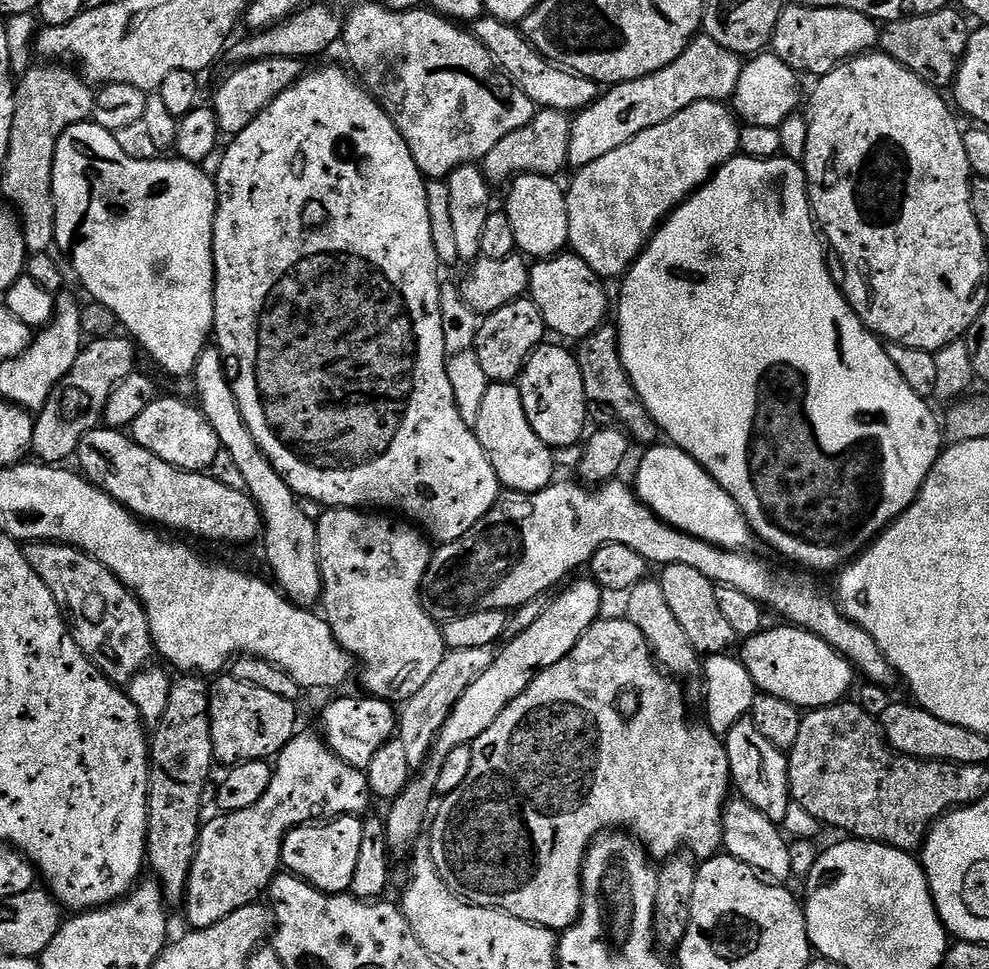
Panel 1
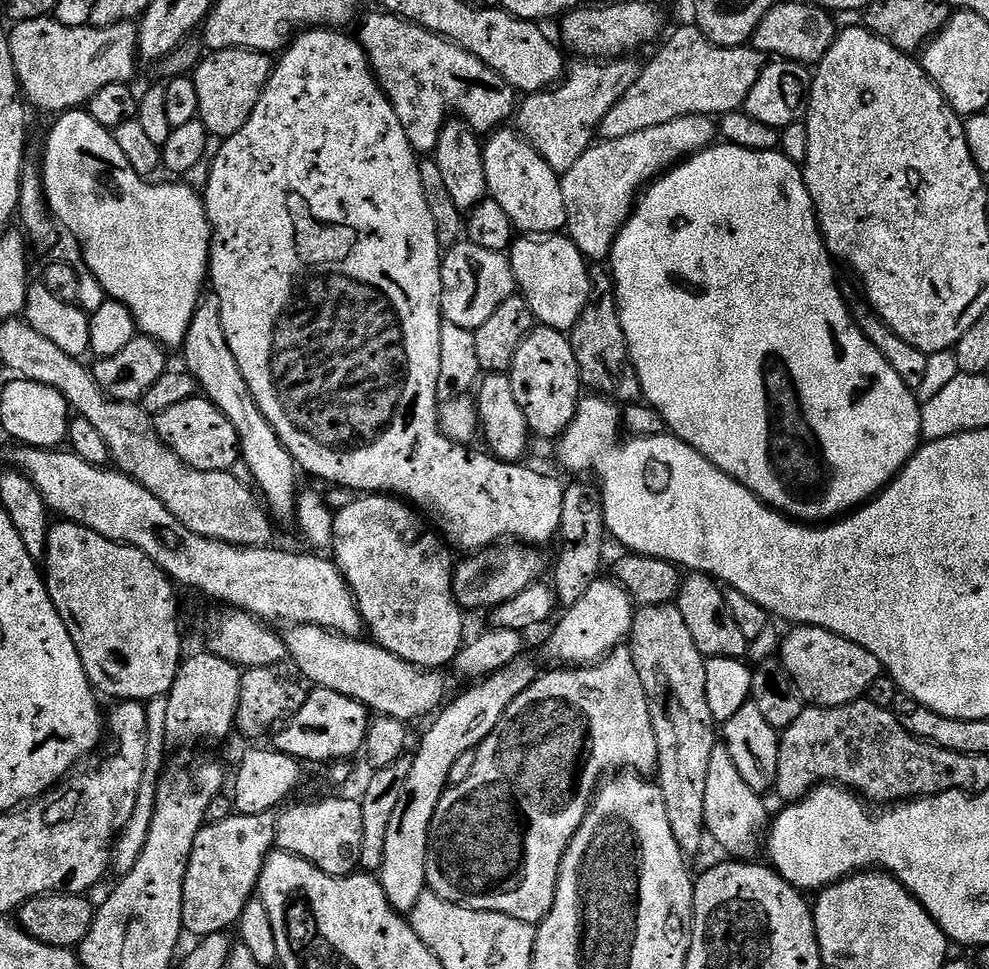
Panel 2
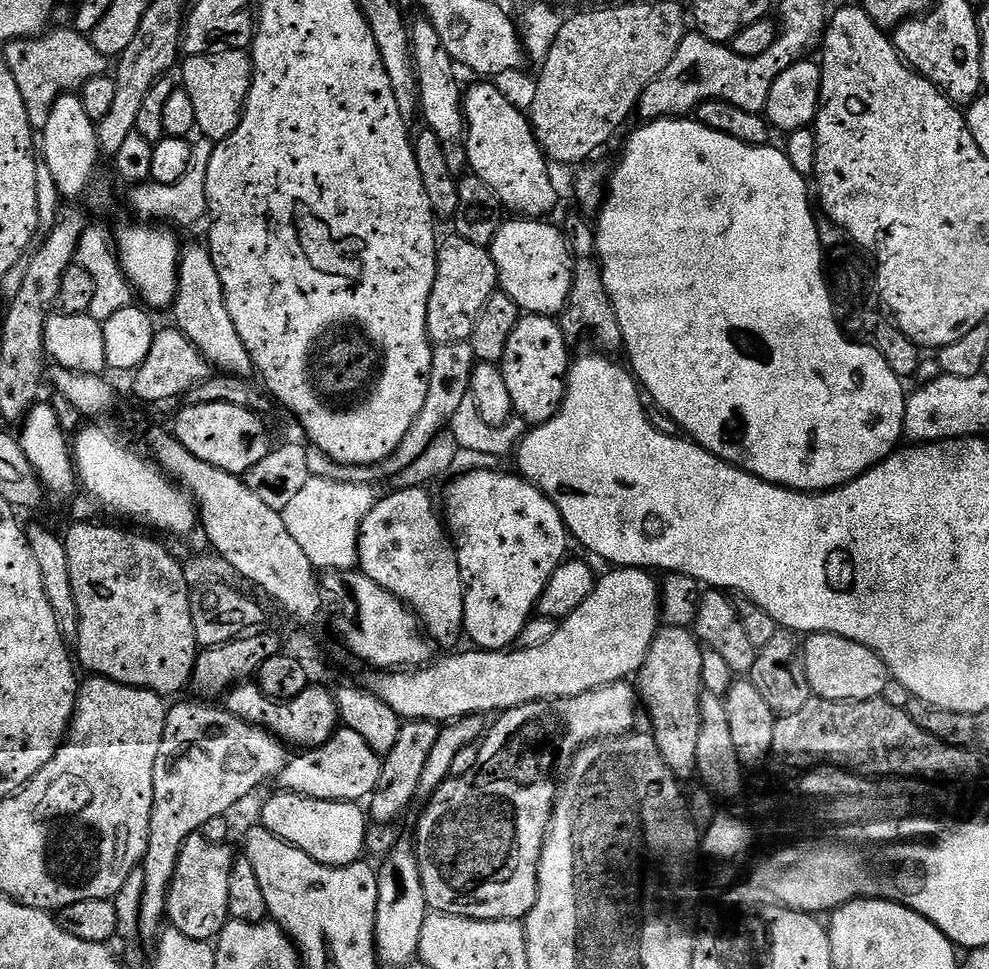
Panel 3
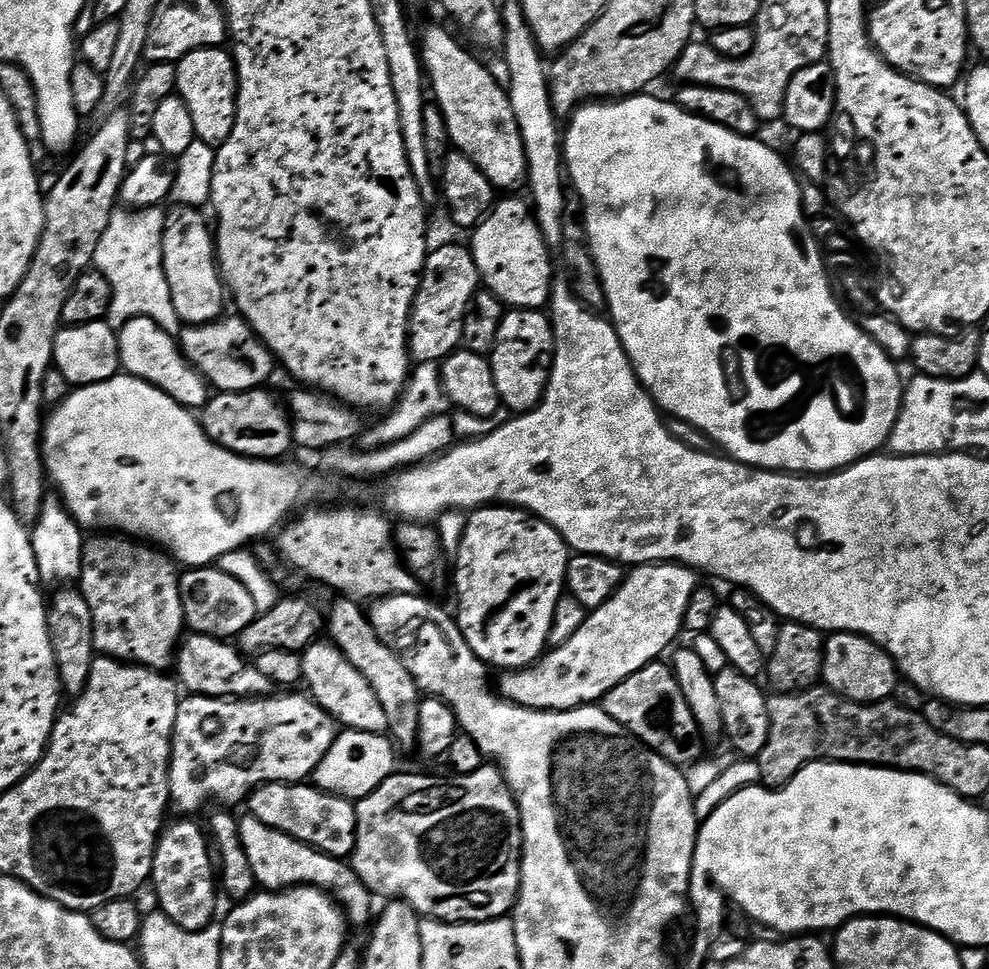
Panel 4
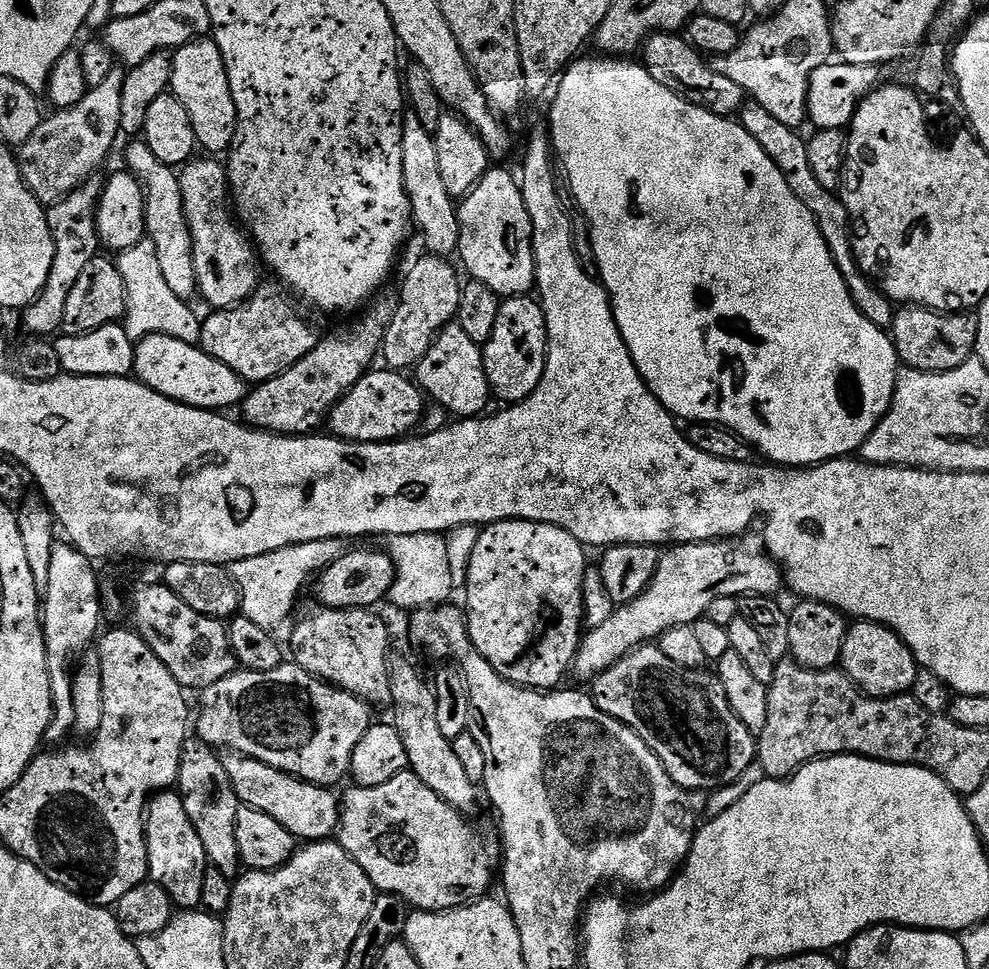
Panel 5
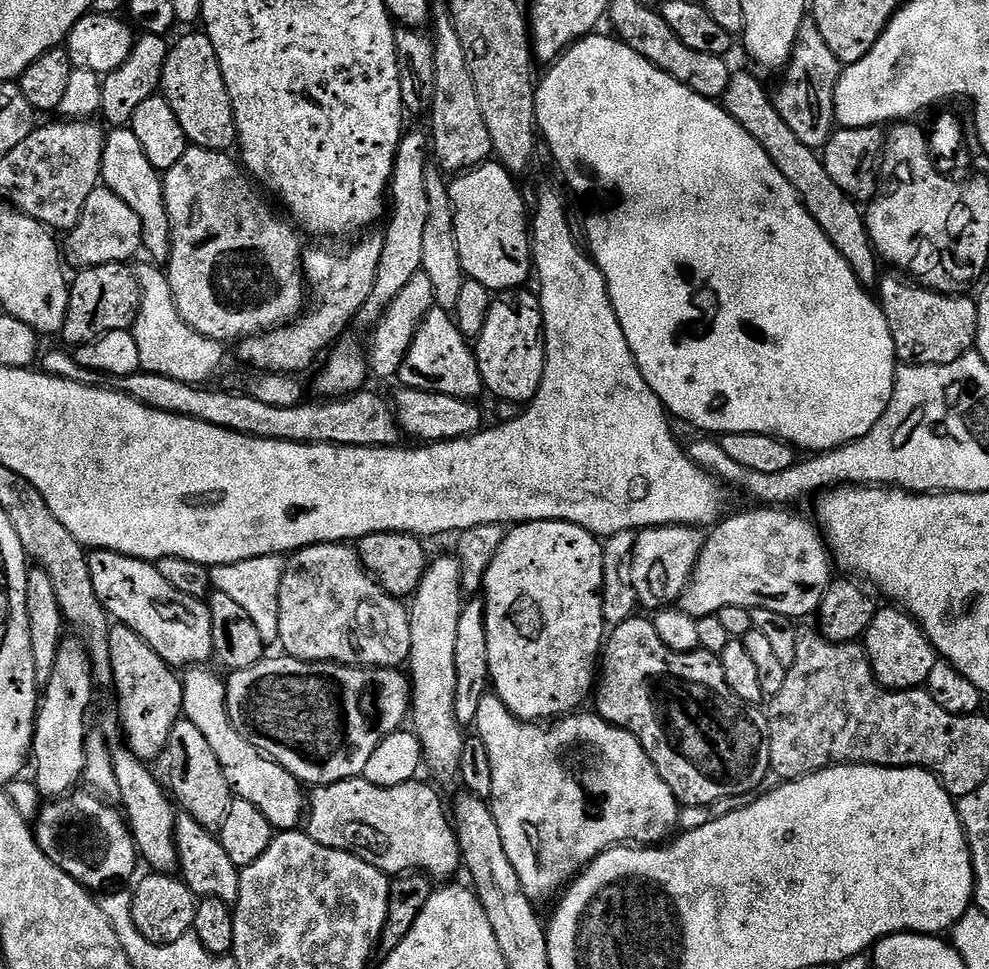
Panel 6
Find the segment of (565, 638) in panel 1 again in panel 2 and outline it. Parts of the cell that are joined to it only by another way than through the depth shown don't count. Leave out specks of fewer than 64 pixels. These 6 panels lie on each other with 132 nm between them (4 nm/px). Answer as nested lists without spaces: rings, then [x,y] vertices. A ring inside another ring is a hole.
[[[519,658],[512,664],[506,665],[500,672],[473,683],[476,685],[469,692],[462,693],[453,704],[451,702],[445,703],[435,717],[437,720],[425,730],[424,737],[421,738],[416,752],[414,748],[410,774],[406,778],[406,790],[402,790],[402,794],[398,798],[398,806],[390,818],[390,827],[386,830],[386,858],[382,858],[382,866],[378,873],[382,890],[386,894],[390,906],[394,906],[396,912],[411,914],[418,898],[426,891],[428,883],[426,878],[428,835],[434,818],[434,810],[438,810],[438,802],[450,787],[448,779],[454,762],[458,762],[458,758],[462,758],[462,754],[479,748],[480,743],[494,730],[494,726],[498,726],[498,722],[502,718],[502,714],[506,714],[510,702],[514,702],[514,698],[518,698],[518,694],[522,694],[536,681],[538,670],[535,670],[531,662],[526,659]]]

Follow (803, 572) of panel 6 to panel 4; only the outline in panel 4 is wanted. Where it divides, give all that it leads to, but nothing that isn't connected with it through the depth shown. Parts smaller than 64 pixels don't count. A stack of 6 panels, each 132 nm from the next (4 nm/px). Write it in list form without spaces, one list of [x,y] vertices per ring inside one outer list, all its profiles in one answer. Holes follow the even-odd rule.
[[[675,562],[635,565],[625,575],[624,583],[602,606],[587,613],[581,628],[561,645],[545,651],[544,655],[528,668],[508,670],[503,673],[498,692],[511,704],[519,708],[533,708],[539,712],[565,712],[571,708],[581,708],[584,704],[603,701],[604,695],[618,682],[626,682],[630,674],[638,674],[648,664],[655,664],[664,651],[677,643],[680,631],[685,631],[684,616],[688,613],[690,598],[698,587],[697,573],[693,569]]]

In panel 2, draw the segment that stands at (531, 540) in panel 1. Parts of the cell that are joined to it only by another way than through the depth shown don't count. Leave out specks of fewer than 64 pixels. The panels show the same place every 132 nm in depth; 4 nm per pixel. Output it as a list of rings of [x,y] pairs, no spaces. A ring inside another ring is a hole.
[[[500,542],[490,548],[468,554],[464,561],[455,565],[452,573],[452,596],[461,609],[485,608],[491,610],[496,605],[522,594],[530,585],[537,583],[544,572],[544,560],[535,547],[523,542]]]

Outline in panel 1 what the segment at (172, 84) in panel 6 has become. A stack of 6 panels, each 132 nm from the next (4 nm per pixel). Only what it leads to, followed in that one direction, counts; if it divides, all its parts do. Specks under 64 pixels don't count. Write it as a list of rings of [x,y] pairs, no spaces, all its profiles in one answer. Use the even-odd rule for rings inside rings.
[[[266,58],[265,60],[255,60],[249,64],[241,64],[231,69],[232,73],[221,82],[216,88],[216,93],[212,96],[210,107],[216,114],[216,121],[221,133],[225,137],[231,138],[242,134],[266,106],[278,98],[290,86],[294,86],[301,76],[305,75],[306,66],[304,60],[294,58]]]

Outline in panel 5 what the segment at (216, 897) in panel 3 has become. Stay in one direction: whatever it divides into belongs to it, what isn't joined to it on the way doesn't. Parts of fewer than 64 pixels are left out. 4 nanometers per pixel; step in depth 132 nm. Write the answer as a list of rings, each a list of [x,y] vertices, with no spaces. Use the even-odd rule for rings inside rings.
[[[165,790],[153,795],[144,813],[144,833],[148,847],[148,875],[151,883],[162,886],[180,910],[196,910],[201,907],[203,878],[210,865],[210,858],[194,830],[194,822],[182,806],[179,791]]]

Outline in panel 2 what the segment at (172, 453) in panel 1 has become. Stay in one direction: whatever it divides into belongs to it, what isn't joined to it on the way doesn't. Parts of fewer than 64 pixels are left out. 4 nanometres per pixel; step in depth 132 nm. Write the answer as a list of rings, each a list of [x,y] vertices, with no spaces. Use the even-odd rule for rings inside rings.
[[[197,394],[178,406],[162,410],[155,418],[158,438],[180,461],[199,472],[231,472],[232,467],[242,460],[238,430],[230,423],[230,418],[218,410],[203,395]]]

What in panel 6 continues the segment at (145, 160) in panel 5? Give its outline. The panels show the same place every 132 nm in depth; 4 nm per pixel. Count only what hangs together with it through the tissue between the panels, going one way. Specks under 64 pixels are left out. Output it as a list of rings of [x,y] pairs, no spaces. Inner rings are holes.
[[[131,127],[112,128],[107,133],[100,174],[103,187],[118,194],[118,198],[122,198],[122,202],[126,202],[126,206],[130,206],[130,210],[134,210],[134,214],[138,214],[138,222],[142,222],[142,248],[145,253],[148,251],[147,259],[160,266],[167,265],[172,245],[172,227],[170,226],[170,214],[166,212],[164,182],[161,173],[157,172],[154,166],[150,166],[150,158],[146,158],[146,150],[142,150],[138,138],[134,138]]]

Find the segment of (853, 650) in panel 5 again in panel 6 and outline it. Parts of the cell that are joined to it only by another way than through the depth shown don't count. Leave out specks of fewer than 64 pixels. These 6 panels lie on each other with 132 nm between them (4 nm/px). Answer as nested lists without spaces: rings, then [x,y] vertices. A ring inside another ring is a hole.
[[[884,607],[877,611],[874,622],[870,622],[862,637],[872,673],[876,675],[877,682],[894,692],[905,692],[908,688],[924,688],[930,678],[930,670],[934,670],[938,663],[934,646],[920,629],[920,624],[903,608]]]

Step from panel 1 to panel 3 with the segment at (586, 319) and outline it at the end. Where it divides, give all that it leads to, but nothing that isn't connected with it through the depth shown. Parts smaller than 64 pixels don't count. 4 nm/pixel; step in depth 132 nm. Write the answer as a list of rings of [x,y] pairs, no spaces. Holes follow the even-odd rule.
[[[544,218],[505,219],[490,245],[490,251],[499,287],[510,298],[514,298],[521,313],[556,318],[568,306],[573,256],[563,231],[548,222]]]

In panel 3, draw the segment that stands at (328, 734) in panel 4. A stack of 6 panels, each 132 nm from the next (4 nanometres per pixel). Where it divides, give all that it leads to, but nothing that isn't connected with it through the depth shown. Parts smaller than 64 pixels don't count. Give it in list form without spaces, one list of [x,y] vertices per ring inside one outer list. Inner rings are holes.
[[[173,703],[168,710],[166,730],[162,734],[162,747],[158,750],[158,762],[154,762],[154,810],[150,814],[150,838],[144,855],[145,892],[141,898],[140,935],[159,937],[168,910],[168,891],[182,854],[186,838],[197,835],[211,820],[224,816],[235,804],[240,804],[259,784],[277,777],[289,762],[290,752],[277,736],[259,728],[257,724],[247,724],[242,718],[225,712],[223,707],[211,708],[211,703]]]

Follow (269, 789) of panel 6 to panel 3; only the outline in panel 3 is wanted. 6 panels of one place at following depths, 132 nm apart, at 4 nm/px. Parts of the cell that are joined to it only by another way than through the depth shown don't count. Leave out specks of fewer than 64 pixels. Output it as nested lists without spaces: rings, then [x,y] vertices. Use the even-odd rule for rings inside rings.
[[[276,790],[260,808],[259,823],[292,848],[310,854],[314,862],[341,868],[357,863],[366,852],[370,820],[365,809],[351,800],[315,800],[296,792]]]

